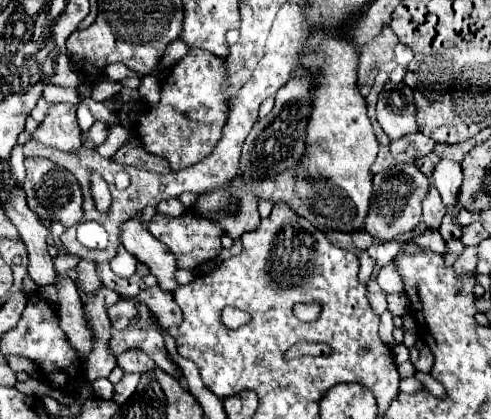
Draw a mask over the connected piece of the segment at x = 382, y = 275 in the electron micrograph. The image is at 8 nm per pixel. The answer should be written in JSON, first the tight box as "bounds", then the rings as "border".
{"bounds":[377,264,403,294],"border":[[[387,264],[387,268],[383,268],[377,276],[377,282],[381,286],[381,290],[385,294],[393,294],[393,292],[401,292],[403,290],[403,282],[397,274],[397,270],[393,268],[393,264]]]}

